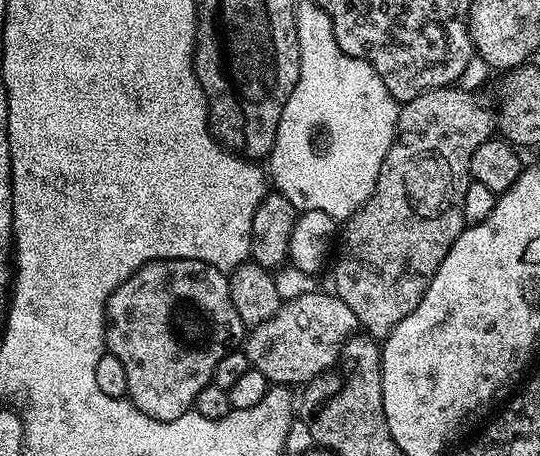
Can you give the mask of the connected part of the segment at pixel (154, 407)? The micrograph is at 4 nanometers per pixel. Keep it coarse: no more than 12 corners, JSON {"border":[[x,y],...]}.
{"border":[[154,260],[106,303],[126,396],[191,411],[244,340],[230,277]]}

